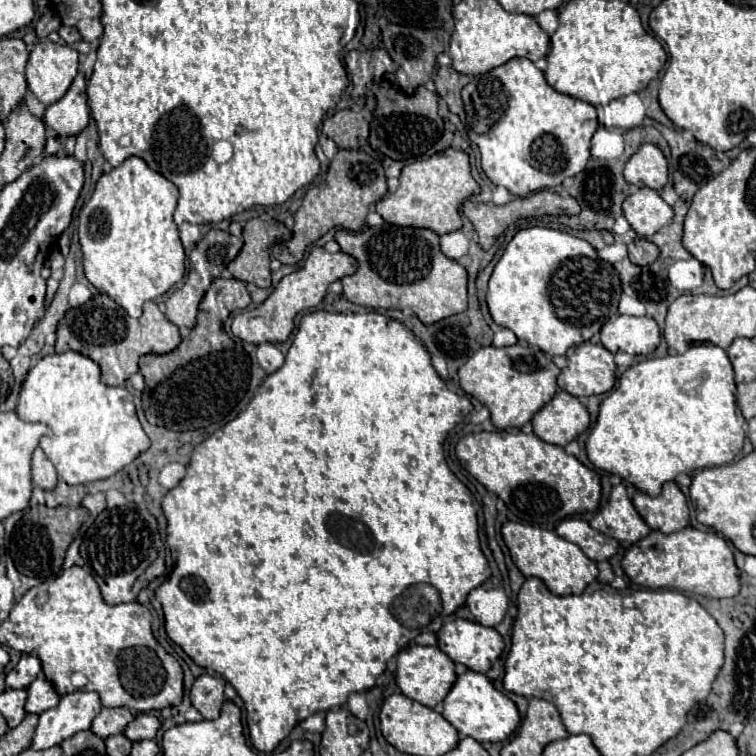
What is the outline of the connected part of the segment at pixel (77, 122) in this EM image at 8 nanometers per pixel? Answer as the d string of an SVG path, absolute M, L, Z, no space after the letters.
M79 72L71 84L71 88L65 92L61 100L47 106L45 110L45 126L55 130L61 138L79 134L87 122L89 122L89 106L87 106L87 92L85 92L87 80L85 74Z

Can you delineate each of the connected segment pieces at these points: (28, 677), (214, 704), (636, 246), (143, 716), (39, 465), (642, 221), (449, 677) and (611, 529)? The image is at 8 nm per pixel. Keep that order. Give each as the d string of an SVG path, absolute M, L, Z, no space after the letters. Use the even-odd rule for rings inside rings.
M21 654L19 664L7 674L9 688L29 688L29 684L41 674L41 660L31 654Z
M201 674L193 688L191 688L191 702L193 706L201 712L205 720L215 720L219 718L221 704L225 700L225 680L211 676L211 674Z
M637 238L629 244L629 260L635 262L637 266L649 266L657 260L657 256L659 256L659 248L647 238Z
M141 712L135 716L135 720L131 724L127 724L127 730L123 734L127 734L127 738L137 742L137 740L145 740L145 738L155 738L159 728L161 728L161 722L157 720L157 716Z
M41 448L33 452L33 484L43 490L53 490L57 486L57 470Z
M641 188L623 202L623 214L641 236L653 236L673 222L673 208L653 188Z
M411 644L403 652L397 654L397 686L403 690L403 694L411 700L417 700L429 708L435 708L437 704L443 702L447 692L451 690L455 682L455 662L441 652L437 646L419 646Z
M619 484L611 490L609 502L595 514L591 526L619 542L629 544L639 542L651 532L647 522L639 516L633 502L629 500L625 484Z

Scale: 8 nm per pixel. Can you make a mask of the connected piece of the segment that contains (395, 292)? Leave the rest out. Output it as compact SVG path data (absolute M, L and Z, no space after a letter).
M383 224L377 228L365 226L359 232L349 232L349 230L339 230L335 240L339 242L341 250L357 258L359 268L355 274L345 276L341 280L343 284L343 296L359 306L365 308L413 308L413 312L419 316L423 324L435 324L447 316L461 314L467 310L467 270L447 258L441 248L439 248L439 236L433 230L423 230L423 228L401 228L393 224Z

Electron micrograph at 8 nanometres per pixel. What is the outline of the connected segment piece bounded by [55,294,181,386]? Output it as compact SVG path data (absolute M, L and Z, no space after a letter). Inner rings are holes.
M107 294L93 296L87 304L77 306L65 314L65 320L57 330L57 352L75 350L83 356L95 360L101 366L103 382L109 386L123 386L125 380L139 370L137 360L143 354L167 354L175 350L181 342L179 330L173 322L165 318L165 314L157 308L155 302L145 302L143 316L131 318L127 312L111 300Z

